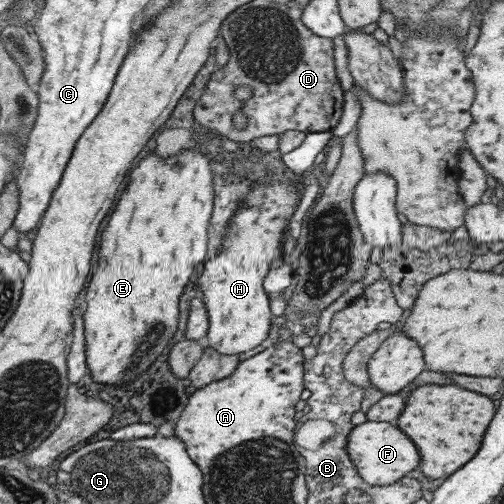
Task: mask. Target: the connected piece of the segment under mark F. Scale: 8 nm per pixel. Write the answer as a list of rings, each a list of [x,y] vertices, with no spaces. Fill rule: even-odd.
[[[366,420],[351,429],[345,451],[365,483],[390,485],[403,476],[409,476],[411,470],[417,468],[419,464],[417,448],[397,426],[391,426],[387,422]]]

